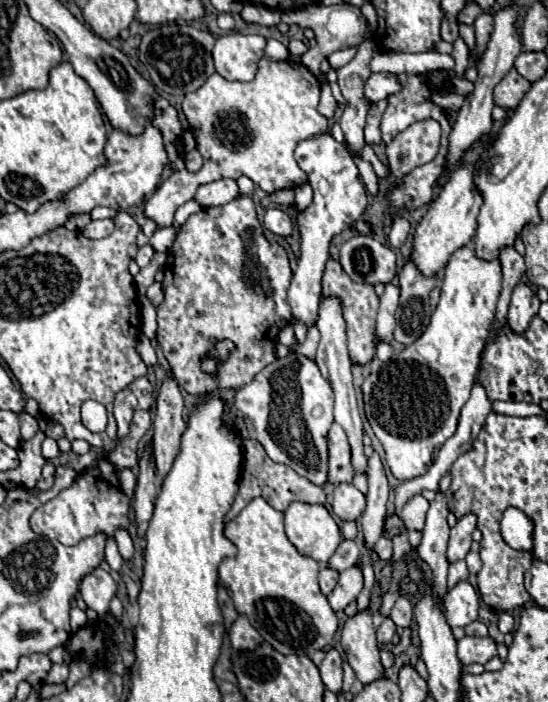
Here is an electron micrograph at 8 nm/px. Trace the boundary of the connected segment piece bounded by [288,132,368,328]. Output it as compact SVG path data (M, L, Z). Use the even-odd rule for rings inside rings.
M330 132L312 136L300 142L296 146L294 156L296 156L298 166L308 174L308 182L314 190L314 200L304 212L298 214L302 256L292 276L292 284L288 290L288 302L292 308L292 324L302 322L306 324L306 328L310 328L316 324L316 318L318 318L318 306L322 298L322 272L330 256L328 244L332 236L340 234L344 228L348 228L348 224L358 220L358 216L366 210L368 200L366 200L366 188L360 180L360 174L358 174L358 168L352 156L340 142L336 142L330 136Z

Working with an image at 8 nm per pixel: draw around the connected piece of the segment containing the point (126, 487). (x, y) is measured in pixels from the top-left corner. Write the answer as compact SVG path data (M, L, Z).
M124 468L124 470L118 472L118 478L120 478L120 486L122 486L124 494L132 496L134 488L136 488L136 476L134 476L134 472L130 468Z

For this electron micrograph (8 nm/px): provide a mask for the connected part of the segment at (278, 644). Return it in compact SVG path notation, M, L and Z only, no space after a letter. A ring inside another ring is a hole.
M254 498L234 520L226 524L226 538L232 540L238 548L234 558L224 558L220 564L220 584L232 596L234 606L240 614L246 614L252 626L260 632L260 636L270 642L282 654L312 654L316 650L326 648L334 632L338 628L338 618L334 610L328 606L326 596L318 586L318 562L310 556L304 556L296 550L296 546L288 540L284 532L284 514L274 510L264 498Z

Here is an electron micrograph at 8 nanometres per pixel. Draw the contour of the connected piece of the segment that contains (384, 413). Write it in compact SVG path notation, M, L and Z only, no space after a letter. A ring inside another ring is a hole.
M472 246L456 250L446 268L440 302L426 332L388 362L370 372L362 384L366 418L382 442L386 464L398 480L422 476L440 446L454 434L456 422L490 336L500 296L502 268L498 260L482 260Z

